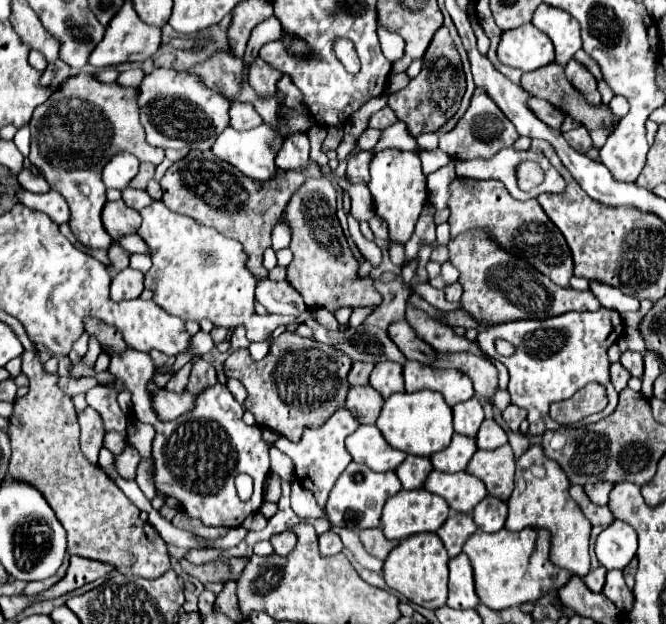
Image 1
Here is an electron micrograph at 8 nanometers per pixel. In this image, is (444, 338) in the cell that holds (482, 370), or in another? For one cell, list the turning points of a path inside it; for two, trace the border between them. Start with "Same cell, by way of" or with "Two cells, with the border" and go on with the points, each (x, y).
Two cells, with the border (438, 354), (450, 355), (460, 352), (471, 352), (472, 354), (487, 359)

